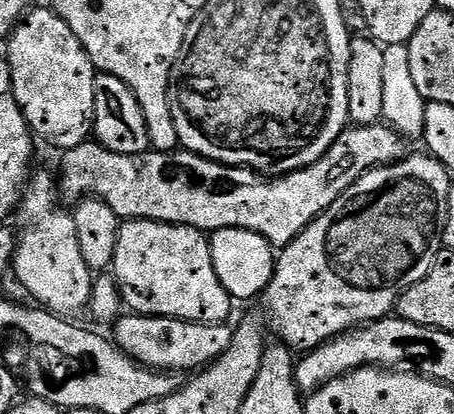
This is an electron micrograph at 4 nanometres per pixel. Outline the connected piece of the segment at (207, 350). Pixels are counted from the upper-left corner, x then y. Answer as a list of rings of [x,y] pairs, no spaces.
[[[136,313],[122,314],[113,329],[112,338],[116,346],[130,355],[136,363],[170,373],[186,373],[189,369],[193,371],[208,366],[230,347],[234,332],[230,324],[183,322],[182,319]]]

